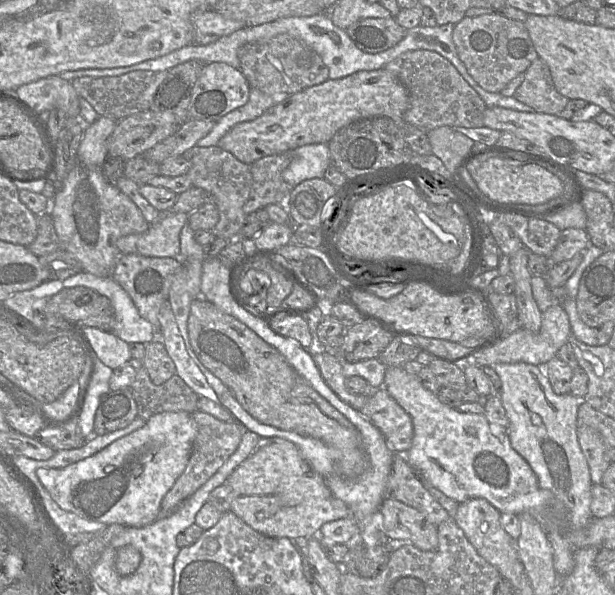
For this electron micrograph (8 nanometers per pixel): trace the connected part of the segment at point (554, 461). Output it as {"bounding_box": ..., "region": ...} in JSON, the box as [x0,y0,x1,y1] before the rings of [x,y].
{"bounding_box":[491,362,593,578],"region":[[[518,362],[491,367],[501,380],[500,399],[509,420],[506,434],[512,448],[529,464],[540,487],[551,491],[562,503],[562,509],[553,509],[543,525],[553,549],[554,569],[563,578],[574,567],[576,548],[569,541],[569,533],[585,528],[593,518],[590,470],[577,438],[577,414],[583,398],[570,393],[557,395],[546,377],[544,365]]]}

